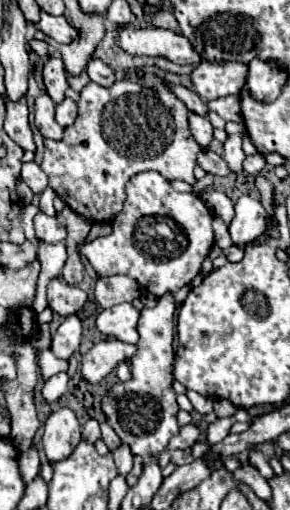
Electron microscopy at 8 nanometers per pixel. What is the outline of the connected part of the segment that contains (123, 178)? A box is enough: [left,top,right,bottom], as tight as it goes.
[42,82,200,224]

